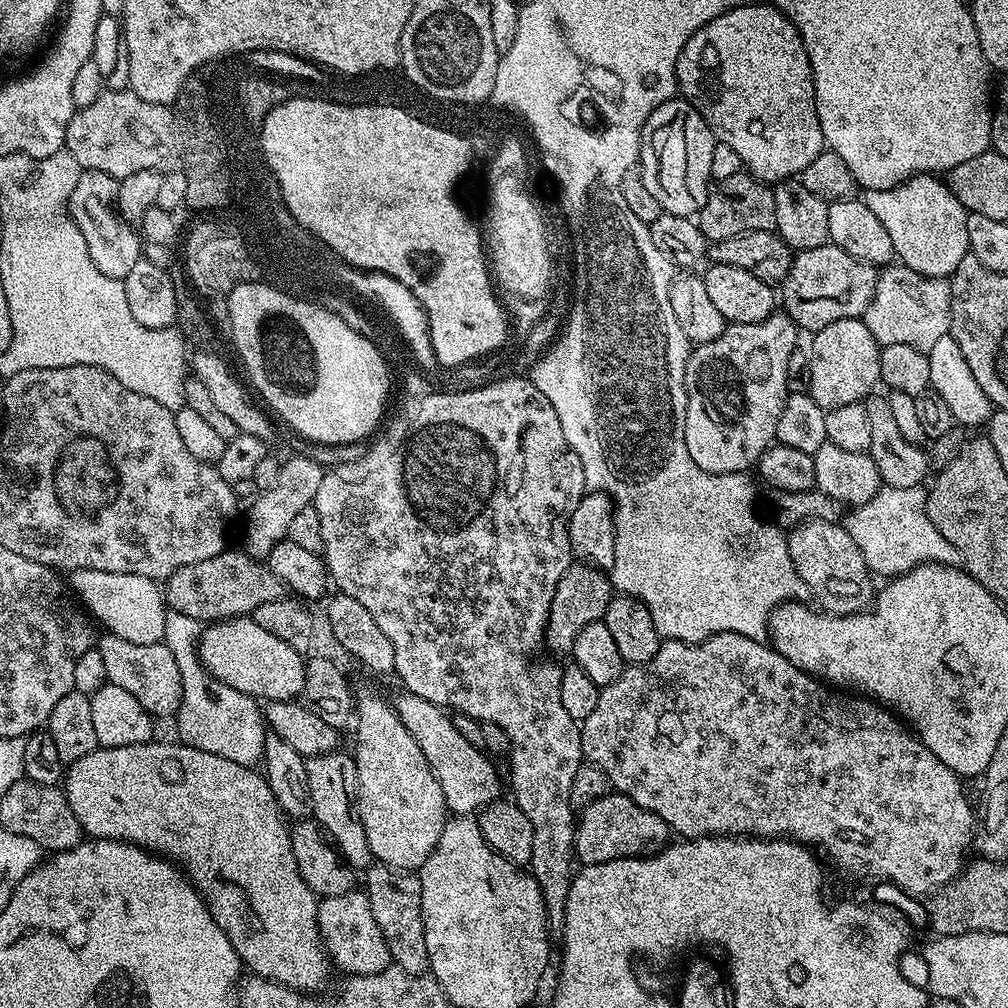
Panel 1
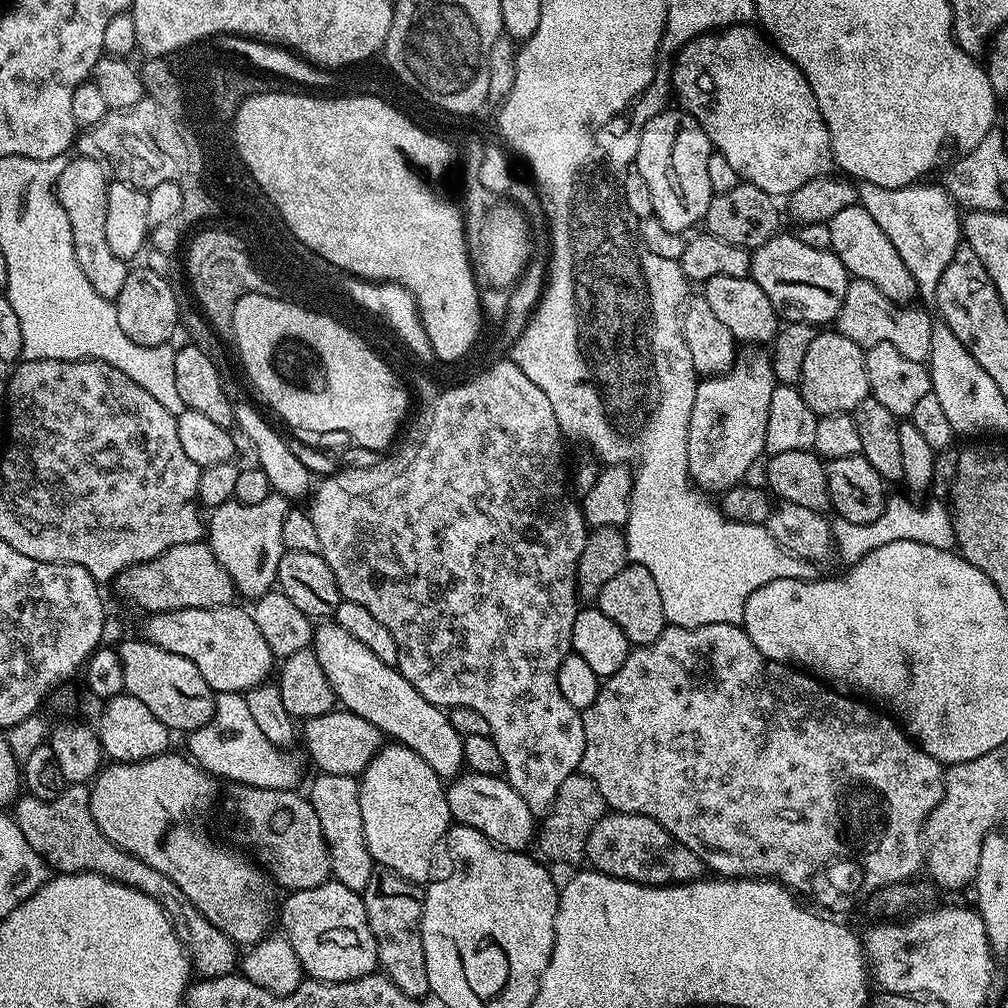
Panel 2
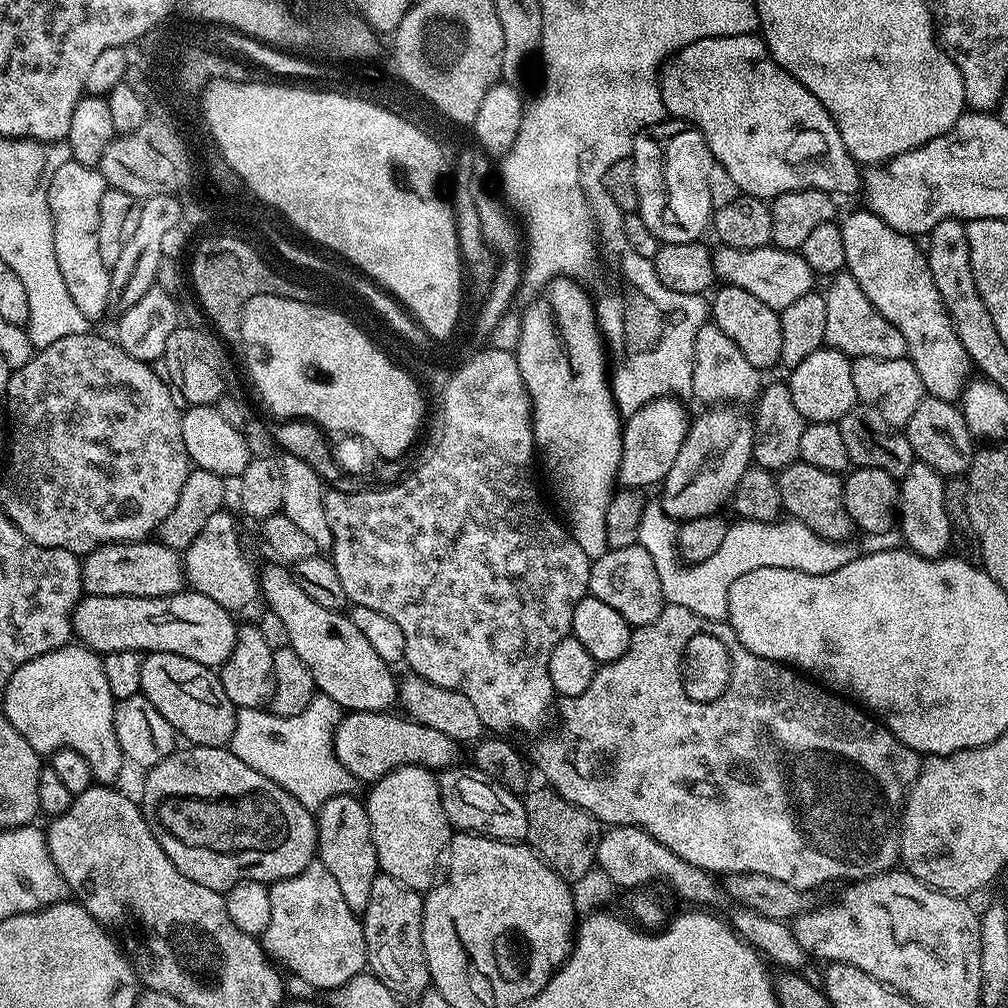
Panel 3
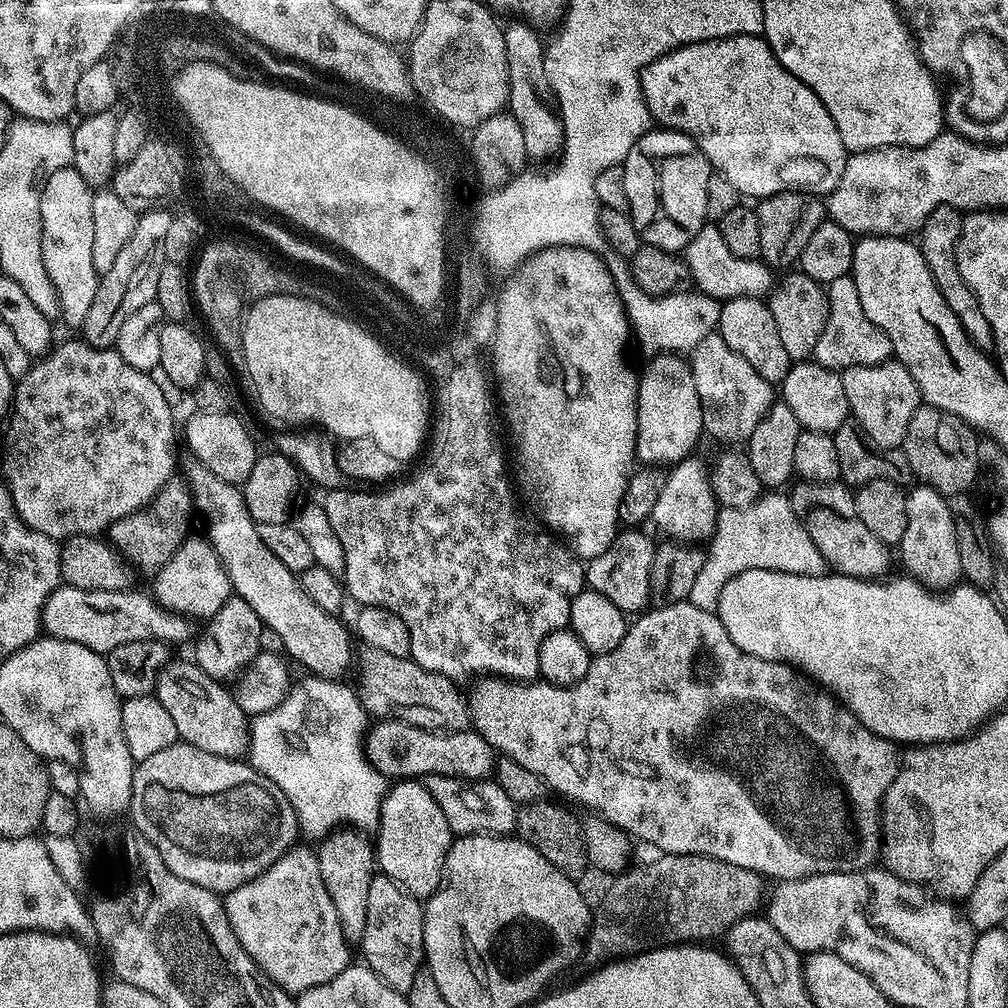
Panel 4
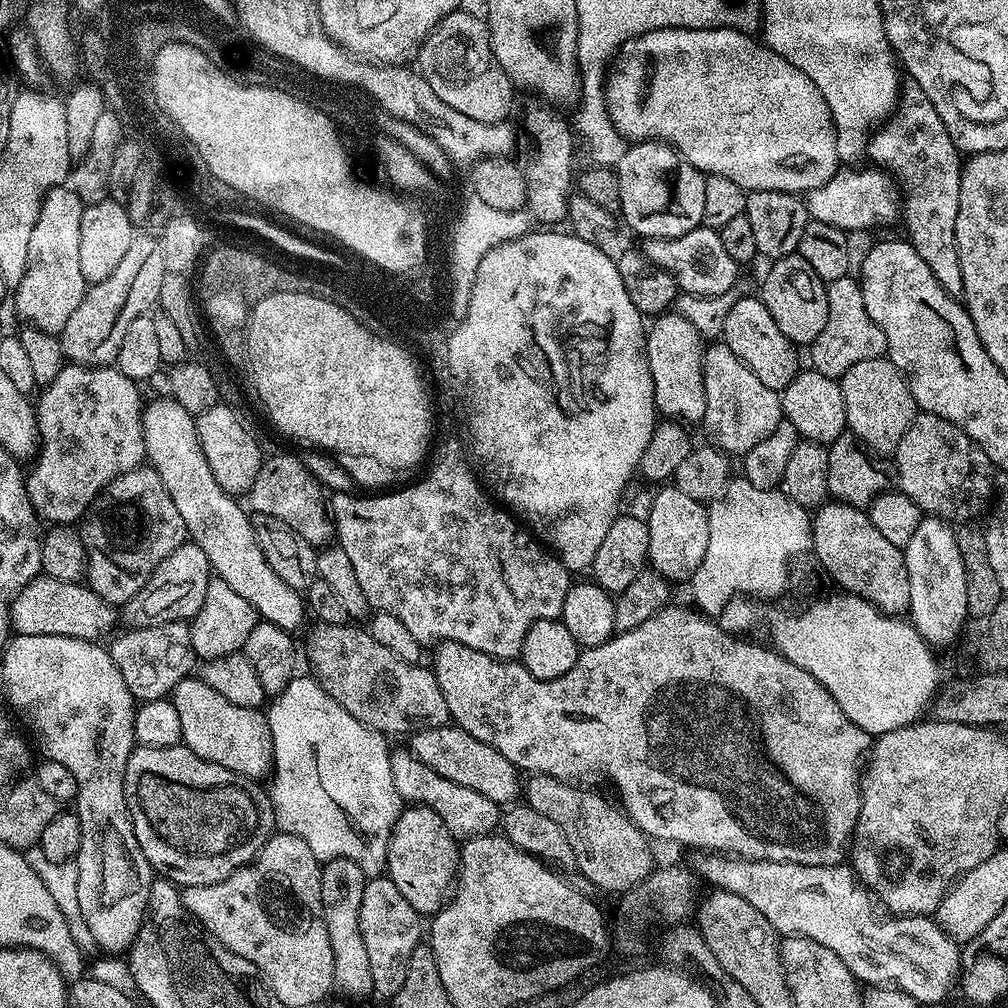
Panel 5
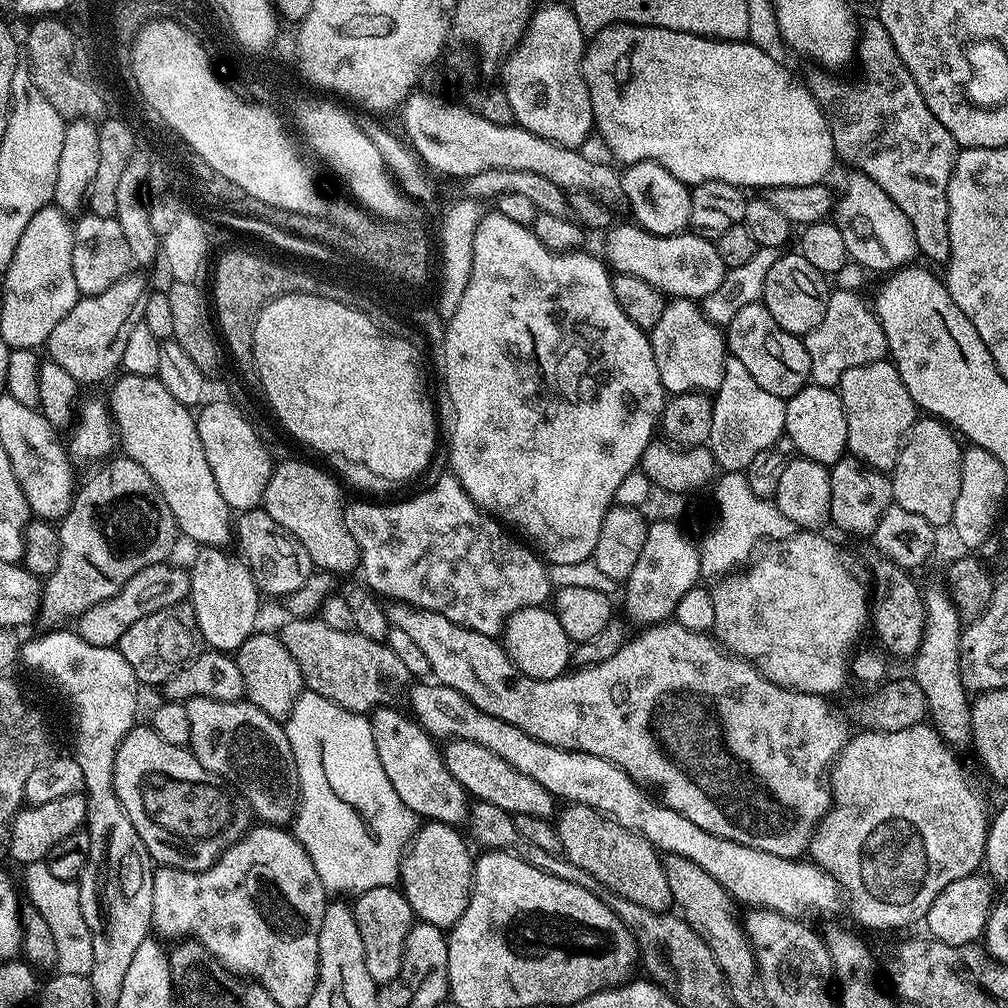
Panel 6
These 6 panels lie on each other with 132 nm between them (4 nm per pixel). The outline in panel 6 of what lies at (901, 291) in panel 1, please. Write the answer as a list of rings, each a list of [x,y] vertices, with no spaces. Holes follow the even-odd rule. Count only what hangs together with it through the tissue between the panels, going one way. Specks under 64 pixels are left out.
[[[840,288],[829,291],[826,302],[826,314],[822,322],[814,326],[803,337],[806,354],[810,354],[811,383],[823,388],[836,388],[846,370],[854,366],[866,366],[885,359],[886,345],[880,319],[871,307],[864,305],[864,300],[856,292],[847,292]]]

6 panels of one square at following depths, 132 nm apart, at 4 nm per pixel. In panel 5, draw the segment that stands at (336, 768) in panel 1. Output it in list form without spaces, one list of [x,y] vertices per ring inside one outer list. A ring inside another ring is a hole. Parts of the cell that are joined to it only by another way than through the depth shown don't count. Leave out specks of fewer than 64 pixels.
[[[346,858],[327,861],[321,867],[322,914],[326,922],[326,934],[330,938],[330,950],[334,950],[334,985],[344,996],[373,995],[370,978],[370,962],[366,958],[366,946],[362,943],[362,930],[358,930],[358,910],[362,910],[362,890],[366,883],[364,871]]]

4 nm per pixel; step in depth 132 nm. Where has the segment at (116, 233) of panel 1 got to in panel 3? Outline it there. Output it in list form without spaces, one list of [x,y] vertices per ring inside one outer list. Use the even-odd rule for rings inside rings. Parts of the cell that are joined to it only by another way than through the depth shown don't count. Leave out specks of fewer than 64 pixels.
[[[74,159],[58,166],[58,170],[54,170],[54,178],[50,178],[48,183],[48,205],[54,222],[54,254],[58,258],[58,270],[62,270],[62,279],[66,282],[70,297],[89,322],[96,322],[110,312],[108,302],[112,274],[102,262],[98,250],[98,206],[105,190],[104,176],[99,167],[82,166]]]

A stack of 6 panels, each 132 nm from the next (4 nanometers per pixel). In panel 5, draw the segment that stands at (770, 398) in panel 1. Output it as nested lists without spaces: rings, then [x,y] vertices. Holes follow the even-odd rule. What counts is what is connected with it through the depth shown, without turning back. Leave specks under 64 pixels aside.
[[[664,486],[652,500],[646,519],[650,530],[650,546],[648,547],[648,564],[651,571],[669,582],[675,580],[691,581],[693,574],[702,566],[702,558],[706,558],[706,550],[710,546],[710,530],[713,521],[703,503],[690,494],[682,494],[674,486]]]

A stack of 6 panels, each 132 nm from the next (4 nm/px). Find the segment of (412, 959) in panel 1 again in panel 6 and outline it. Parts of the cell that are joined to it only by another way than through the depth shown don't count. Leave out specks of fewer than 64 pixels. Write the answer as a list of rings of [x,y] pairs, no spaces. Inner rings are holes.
[[[378,886],[355,897],[356,904],[351,905],[354,918],[358,922],[358,934],[362,934],[362,950],[366,954],[366,970],[370,970],[370,978],[379,986],[388,984],[398,976],[398,970],[402,970],[402,954],[404,953],[404,942],[406,934],[414,923],[414,913],[410,902],[404,897],[403,891],[396,886]]]

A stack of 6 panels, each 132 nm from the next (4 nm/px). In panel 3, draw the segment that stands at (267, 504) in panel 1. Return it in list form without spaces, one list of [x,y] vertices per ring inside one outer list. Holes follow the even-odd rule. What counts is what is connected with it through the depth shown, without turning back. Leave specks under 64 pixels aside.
[[[221,510],[213,514],[206,521],[206,526],[202,526],[202,534],[198,534],[198,538],[194,538],[194,542],[190,542],[190,546],[183,549],[182,555],[187,587],[191,591],[206,594],[206,598],[214,598],[214,602],[218,602],[218,606],[222,606],[228,612],[239,614],[243,608],[250,607],[261,595],[257,569],[252,569],[251,562],[244,557],[244,548],[240,545],[239,534],[236,533],[236,520],[228,513],[228,510]]]

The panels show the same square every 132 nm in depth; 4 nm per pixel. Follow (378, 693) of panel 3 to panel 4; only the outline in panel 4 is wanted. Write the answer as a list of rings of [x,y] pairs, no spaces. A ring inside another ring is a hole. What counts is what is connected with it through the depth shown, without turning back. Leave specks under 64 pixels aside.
[[[194,458],[189,459],[186,483],[192,494],[195,511],[199,515],[201,512],[205,522],[208,523],[206,539],[214,546],[214,550],[230,578],[233,593],[241,596],[250,606],[250,610],[254,610],[254,614],[258,614],[264,627],[274,630],[274,634],[278,634],[278,638],[282,638],[284,652],[289,657],[292,655],[302,667],[309,668],[307,671],[311,675],[323,676],[325,680],[339,681],[343,677],[340,675],[347,670],[348,663],[350,663],[350,668],[354,660],[353,637],[350,632],[350,637],[348,637],[348,632],[344,629],[343,622],[340,621],[341,617],[339,615],[331,616],[326,614],[326,610],[320,609],[302,590],[299,575],[286,570],[286,566],[282,566],[282,562],[278,562],[278,558],[274,558],[274,554],[270,554],[266,542],[262,542],[262,538],[258,534],[256,519],[250,514],[250,510],[246,510],[243,491],[237,485],[228,484],[222,478],[210,474],[210,470],[206,470],[206,466],[202,466]]]

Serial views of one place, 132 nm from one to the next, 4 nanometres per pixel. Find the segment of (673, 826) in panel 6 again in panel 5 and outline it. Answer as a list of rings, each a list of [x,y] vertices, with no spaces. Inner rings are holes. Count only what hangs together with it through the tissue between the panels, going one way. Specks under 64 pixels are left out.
[[[711,851],[697,856],[700,857],[696,860],[694,872],[699,879],[701,876],[702,879],[709,880],[713,889],[746,898],[746,902],[750,902],[750,906],[754,906],[754,910],[758,910],[777,933],[784,936],[808,936],[814,942],[826,946],[826,950],[834,950],[834,954],[838,954],[838,958],[846,962],[857,981],[865,985],[896,988],[910,994],[910,998],[914,998],[921,1006],[928,1006],[946,999],[952,982],[955,983],[961,975],[961,945],[951,940],[931,915],[896,916],[888,918],[892,920],[876,920],[872,913],[873,897],[856,879],[851,867],[843,863],[830,866],[783,864],[773,860],[745,860],[731,854]]]

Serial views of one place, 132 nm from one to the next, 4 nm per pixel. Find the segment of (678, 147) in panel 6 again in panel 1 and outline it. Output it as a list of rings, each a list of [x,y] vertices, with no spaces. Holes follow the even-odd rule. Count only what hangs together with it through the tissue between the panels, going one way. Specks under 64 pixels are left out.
[[[753,2],[750,6],[738,6],[718,18],[706,22],[706,26],[702,26],[702,30],[695,32],[686,42],[686,46],[682,46],[682,54],[678,54],[676,59],[676,83],[679,95],[688,103],[694,105],[698,110],[698,114],[702,114],[706,126],[710,126],[712,135],[716,137],[717,141],[726,146],[731,146],[738,153],[741,165],[757,180],[783,182],[799,177],[800,172],[806,170],[806,166],[810,166],[810,162],[814,162],[817,154],[825,151],[826,145],[822,134],[822,126],[818,122],[818,114],[816,113],[812,67],[810,66],[810,58],[806,54],[806,46],[802,42],[798,30],[770,2],[764,2],[764,4]],[[917,174],[903,180],[898,186],[890,190],[878,190],[874,198],[867,201],[871,212],[886,226],[886,234],[896,251],[895,259],[904,264],[910,270],[930,278],[939,280],[951,277],[954,270],[958,270],[958,262],[962,262],[964,256],[969,255],[968,235],[966,234],[966,222],[968,211],[954,198],[947,183],[936,174]]]

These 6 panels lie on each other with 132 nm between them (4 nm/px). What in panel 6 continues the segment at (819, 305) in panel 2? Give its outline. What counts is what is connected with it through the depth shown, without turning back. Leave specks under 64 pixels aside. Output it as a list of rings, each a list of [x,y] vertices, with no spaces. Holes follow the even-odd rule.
[[[635,222],[613,223],[603,236],[602,259],[615,275],[634,274],[634,278],[650,282],[650,286],[663,292],[665,297],[700,302],[718,290],[718,285],[722,283],[726,271],[724,263],[722,258],[718,258],[715,243],[704,236],[697,236],[688,230],[675,236],[659,236],[647,232]]]

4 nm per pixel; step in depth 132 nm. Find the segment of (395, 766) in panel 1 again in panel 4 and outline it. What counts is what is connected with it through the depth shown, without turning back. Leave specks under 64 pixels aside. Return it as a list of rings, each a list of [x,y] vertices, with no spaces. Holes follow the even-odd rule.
[[[404,778],[391,785],[380,807],[380,826],[374,833],[374,860],[383,875],[417,900],[427,901],[445,879],[444,861],[453,839],[446,814],[419,779]]]

